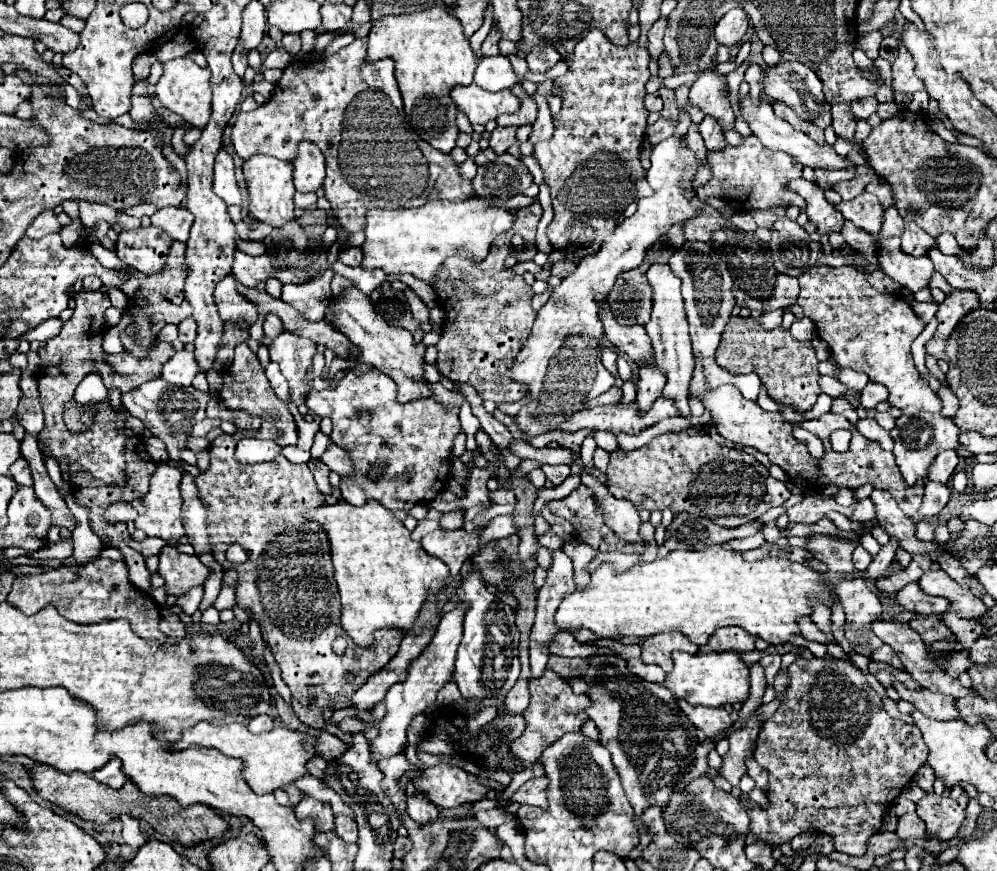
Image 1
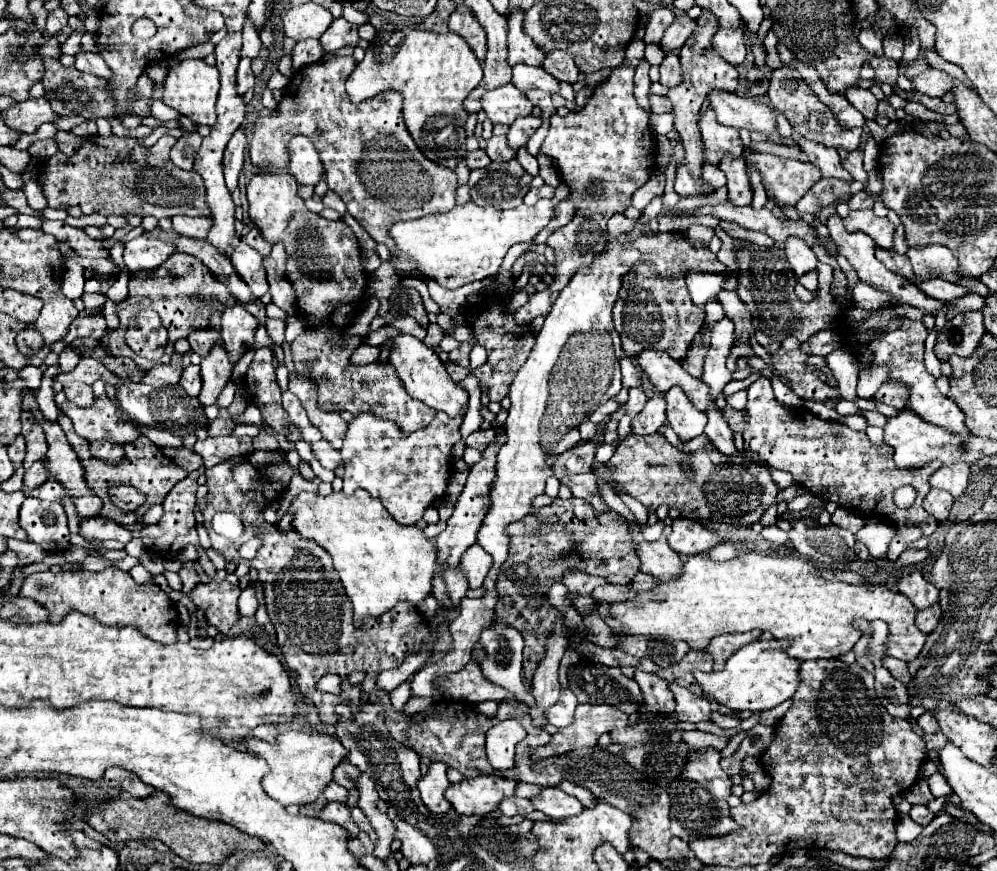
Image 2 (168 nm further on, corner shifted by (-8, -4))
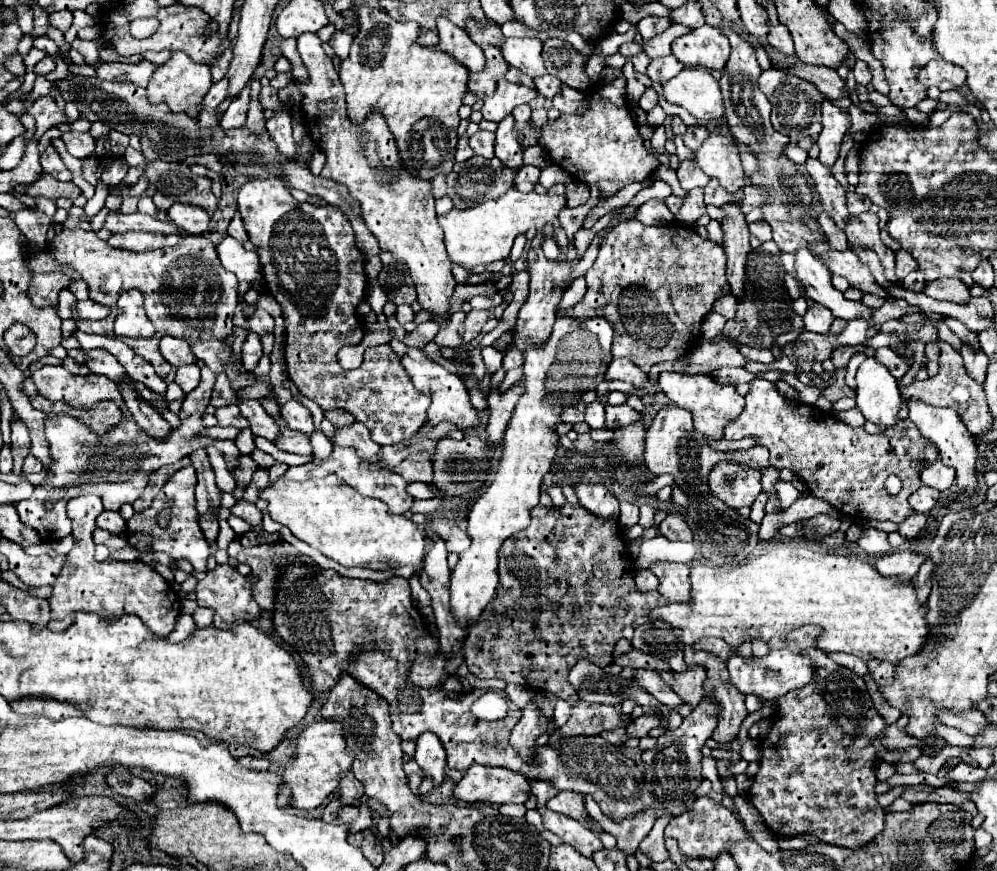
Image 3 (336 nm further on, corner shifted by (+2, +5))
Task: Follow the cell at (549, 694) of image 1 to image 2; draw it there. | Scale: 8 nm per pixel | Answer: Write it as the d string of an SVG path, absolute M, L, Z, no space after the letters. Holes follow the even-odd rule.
M578 704L574 720L570 726L560 728L552 734L552 740L546 746L538 746L532 752L532 760L540 762L550 756L560 756L576 748L596 746L600 734L612 732L614 728L624 728L628 716L608 704Z

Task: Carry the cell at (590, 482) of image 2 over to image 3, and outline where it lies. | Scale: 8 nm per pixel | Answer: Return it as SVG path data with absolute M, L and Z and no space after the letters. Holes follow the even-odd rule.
M578 483L574 487L580 505L586 507L590 513L596 513L602 519L616 519L618 521L618 513L620 513L620 505L618 499L600 483Z

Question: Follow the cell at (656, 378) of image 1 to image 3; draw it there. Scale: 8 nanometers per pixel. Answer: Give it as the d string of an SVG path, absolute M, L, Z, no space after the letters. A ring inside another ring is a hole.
M606 405L606 427L618 429L622 425L630 425L640 419L640 413L628 405Z

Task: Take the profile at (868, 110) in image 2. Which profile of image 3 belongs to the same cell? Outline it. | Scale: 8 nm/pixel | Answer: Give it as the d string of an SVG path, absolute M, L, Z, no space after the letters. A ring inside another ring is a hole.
M798 61L798 65L794 65L794 69L784 69L784 71L788 71L790 75L796 75L800 79L806 79L806 81L814 83L816 89L822 95L826 95L826 97L834 97L834 99L840 99L842 97L844 81L840 79L840 75L834 69Z

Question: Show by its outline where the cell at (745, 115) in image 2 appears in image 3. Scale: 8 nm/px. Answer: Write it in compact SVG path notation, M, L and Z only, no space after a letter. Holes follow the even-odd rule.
M680 71L662 85L662 97L672 105L684 107L690 115L702 121L720 119L724 115L718 81L708 71Z

